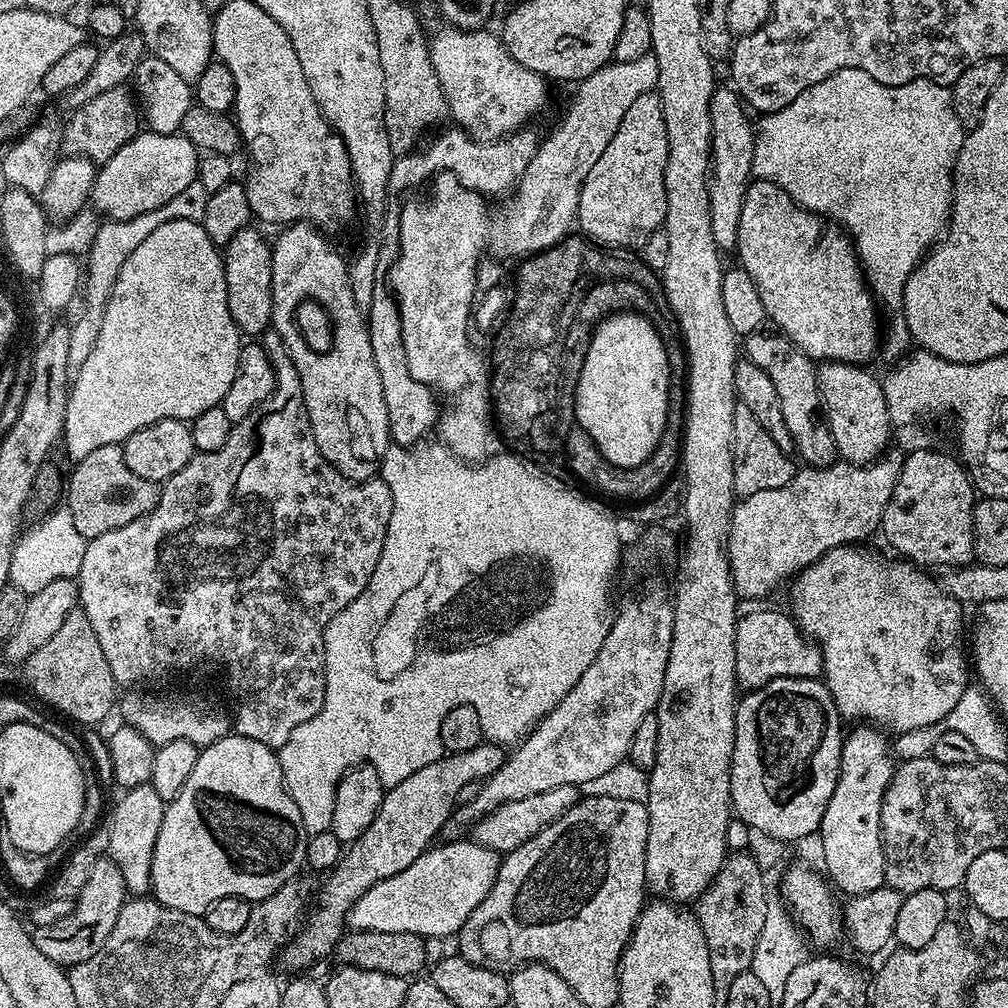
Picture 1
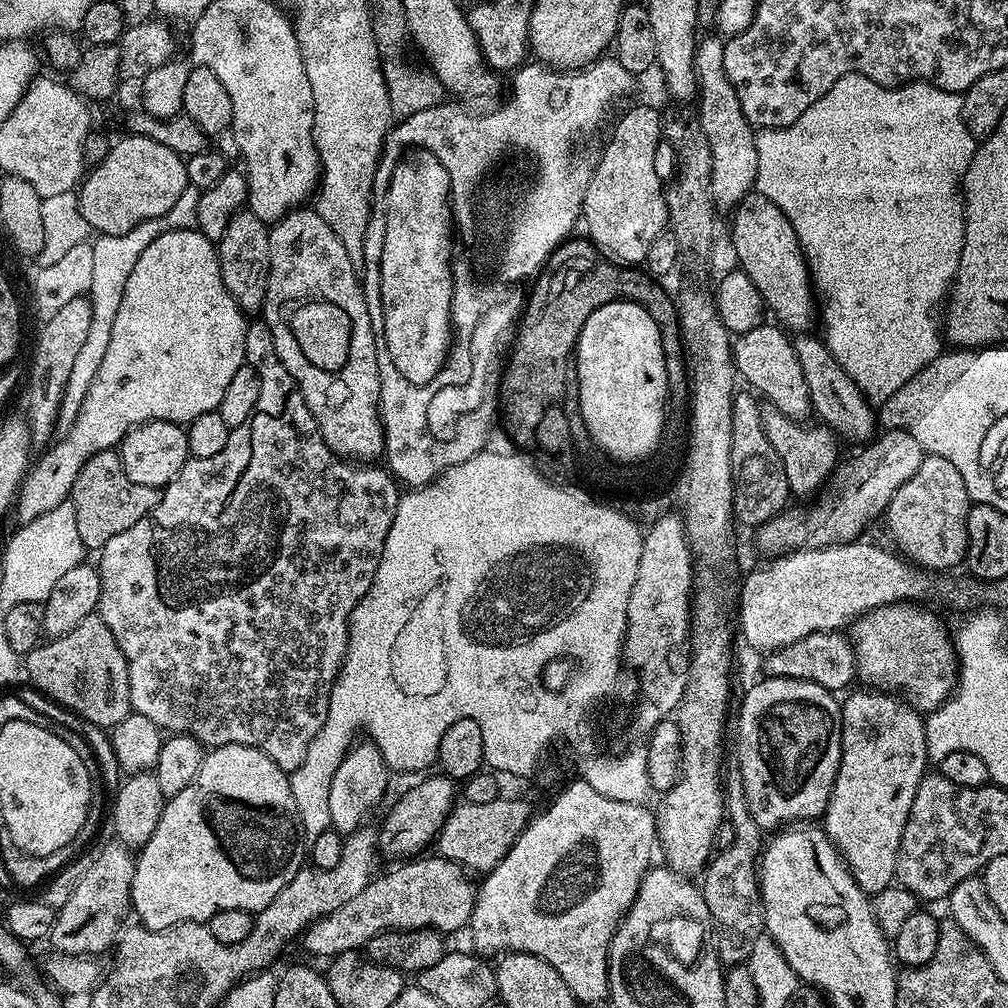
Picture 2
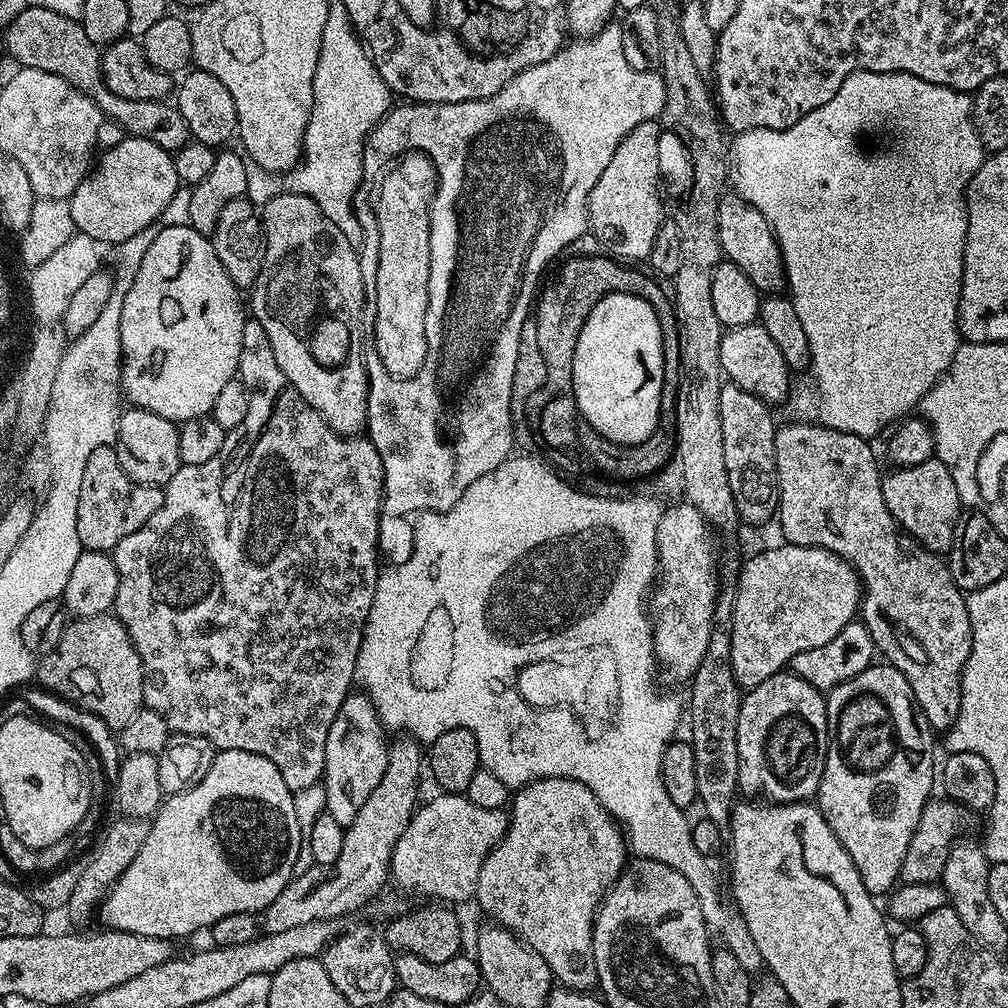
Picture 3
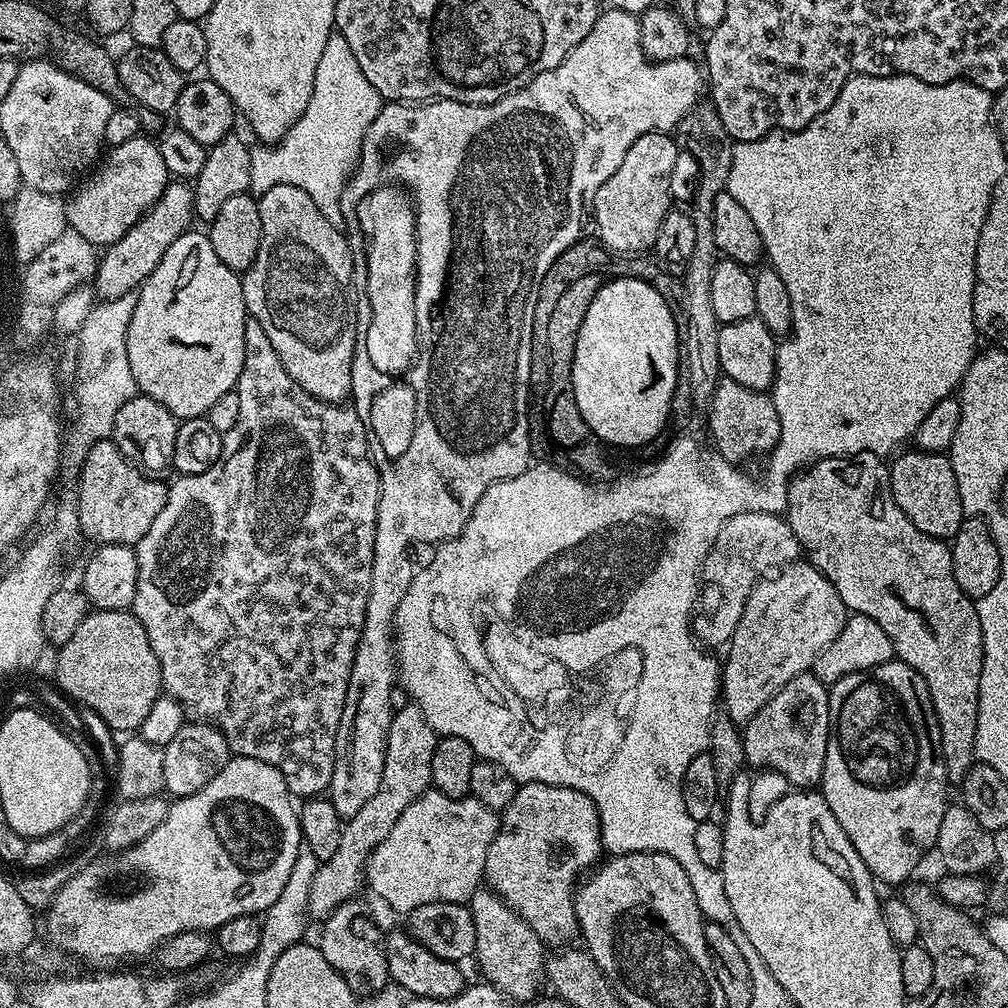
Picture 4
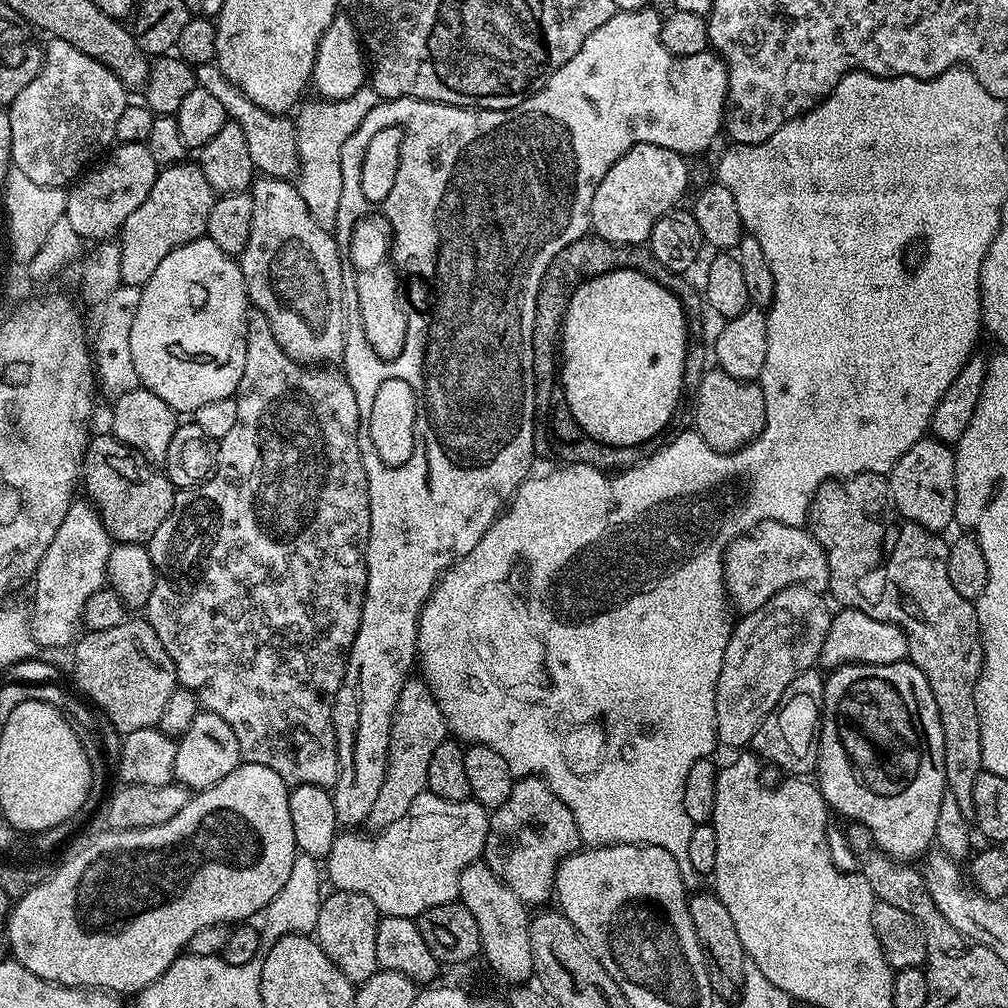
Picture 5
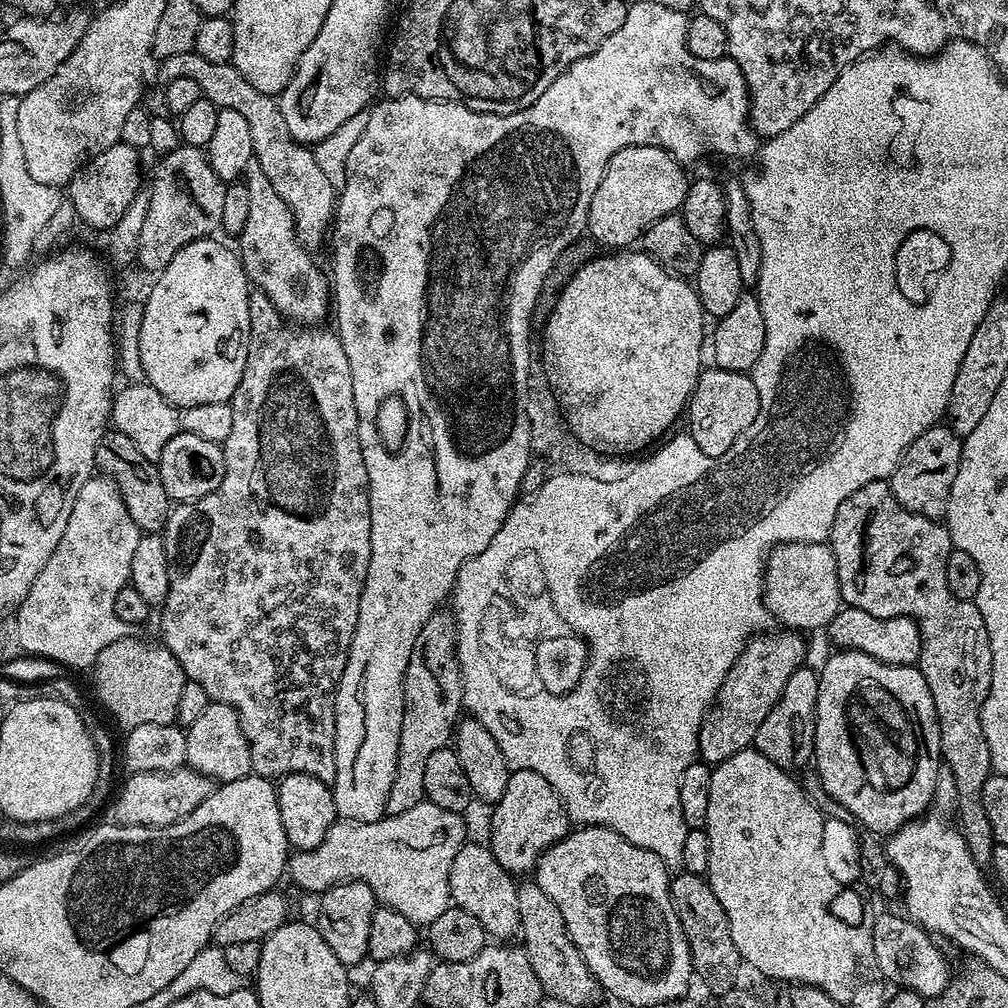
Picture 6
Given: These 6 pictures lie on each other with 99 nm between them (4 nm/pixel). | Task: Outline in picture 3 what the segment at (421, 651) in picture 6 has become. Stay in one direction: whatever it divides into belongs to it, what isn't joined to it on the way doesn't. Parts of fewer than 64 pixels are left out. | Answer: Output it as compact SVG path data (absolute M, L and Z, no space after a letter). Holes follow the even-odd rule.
M396 738L391 741L388 750L388 765L386 774L382 774L382 782L374 786L370 798L366 798L362 810L358 810L358 818L349 828L344 830L342 842L342 854L338 854L338 862L327 866L314 866L310 870L299 873L292 881L270 902L270 906L262 913L262 928L265 933L291 930L294 926L306 926L306 922L318 922L319 920L340 920L359 908L364 908L390 880L392 855L398 838L406 830L406 826L412 821L412 813L418 807L416 795L420 792L420 768L425 767L426 752L419 740L411 738Z

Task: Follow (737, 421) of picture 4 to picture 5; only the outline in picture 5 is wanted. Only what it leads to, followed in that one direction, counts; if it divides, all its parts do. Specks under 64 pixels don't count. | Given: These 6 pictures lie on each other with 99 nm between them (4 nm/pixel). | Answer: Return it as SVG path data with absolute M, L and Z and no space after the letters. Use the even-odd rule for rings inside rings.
M719 370L705 371L698 386L695 402L696 421L694 431L716 452L737 452L752 442L765 426L764 395L759 383L730 378Z

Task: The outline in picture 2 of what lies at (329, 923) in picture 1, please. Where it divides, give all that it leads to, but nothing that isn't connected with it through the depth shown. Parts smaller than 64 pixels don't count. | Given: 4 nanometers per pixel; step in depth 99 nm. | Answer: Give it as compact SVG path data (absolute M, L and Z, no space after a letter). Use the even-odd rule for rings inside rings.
M435 774L435 775L436 776L425 775L423 778L420 778L420 779L425 778L425 780L420 780L417 782L416 785L413 786L413 788L406 789L405 792L402 793L401 796L398 797L397 800L393 802L392 809L389 810L388 817L386 817L384 820L384 825L382 826L379 825L379 828L378 828L378 843L380 846L381 853L383 853L385 857L388 857L388 856L404 856L400 858L415 857L417 854L423 853L425 851L425 849L423 850L423 848L426 847L427 844L429 847L429 845L431 845L433 841L435 841L436 837L439 835L441 826L443 826L446 818L448 817L448 813L451 812L454 807L454 801L457 799L457 796L458 796L458 788L457 788L457 785L448 776L443 774Z

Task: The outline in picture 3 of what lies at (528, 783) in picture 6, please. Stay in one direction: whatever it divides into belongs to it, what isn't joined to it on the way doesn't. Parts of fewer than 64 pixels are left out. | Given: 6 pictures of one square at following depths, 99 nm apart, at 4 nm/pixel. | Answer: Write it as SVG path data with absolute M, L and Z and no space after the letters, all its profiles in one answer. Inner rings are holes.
M546 778L545 780L535 780L524 785L511 797L510 815L508 818L508 828L504 832L504 836L500 839L496 849L489 854L482 862L482 870L478 874L478 882L476 883L475 903L480 903L480 908L489 917L489 921L495 922L501 928L508 929L516 935L517 940L523 940L524 943L530 945L535 952L542 954L542 958L546 962L546 966L550 966L553 977L557 981L560 980L565 989L568 990L592 990L597 987L596 979L596 963L594 962L594 942L592 941L592 924L596 921L596 910L600 907L600 901L604 895L616 883L621 872L626 867L626 859L624 860L624 852L626 856L626 840L622 835L621 829L618 827L617 821L612 819L604 807L600 804L600 800L593 794L591 788L582 786L582 782L574 782L570 778Z

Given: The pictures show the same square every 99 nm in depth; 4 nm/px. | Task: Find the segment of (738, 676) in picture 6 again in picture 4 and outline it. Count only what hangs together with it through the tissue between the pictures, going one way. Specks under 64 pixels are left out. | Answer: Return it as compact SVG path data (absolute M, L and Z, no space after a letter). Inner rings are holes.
M793 562L787 566L781 567L775 574L769 575L767 578L761 579L748 595L742 616L738 622L738 626L734 630L731 640L726 645L726 653L728 657L722 660L722 671L718 676L718 696L722 701L722 712L727 719L731 720L736 726L743 726L749 720L754 718L754 714L758 714L758 710L762 710L762 706L766 706L766 702L770 702L770 698L774 698L774 694L778 694L778 690L782 690L782 686L786 686L786 682L790 682L795 676L801 676L802 673L809 671L812 664L822 654L822 650L826 646L830 646L830 642L834 642L834 638L838 638L838 634L842 630L846 619L846 609L842 598L838 598L838 592L834 590L834 586L830 586L830 582L821 574L813 564L807 562Z

